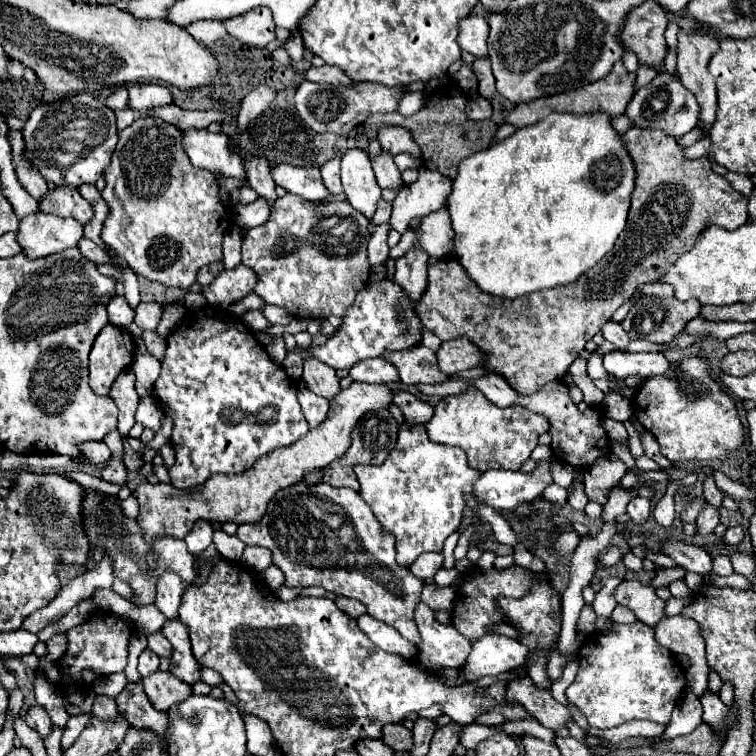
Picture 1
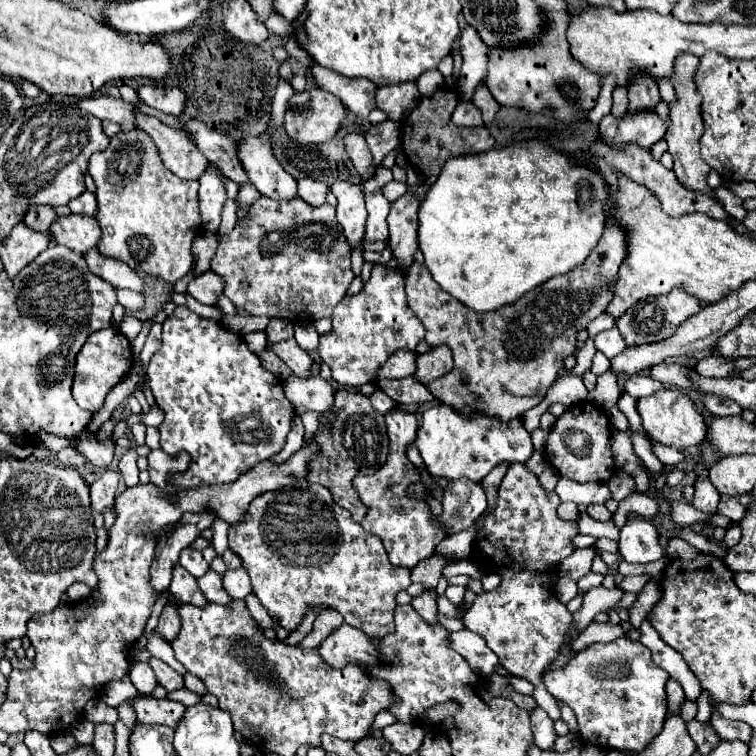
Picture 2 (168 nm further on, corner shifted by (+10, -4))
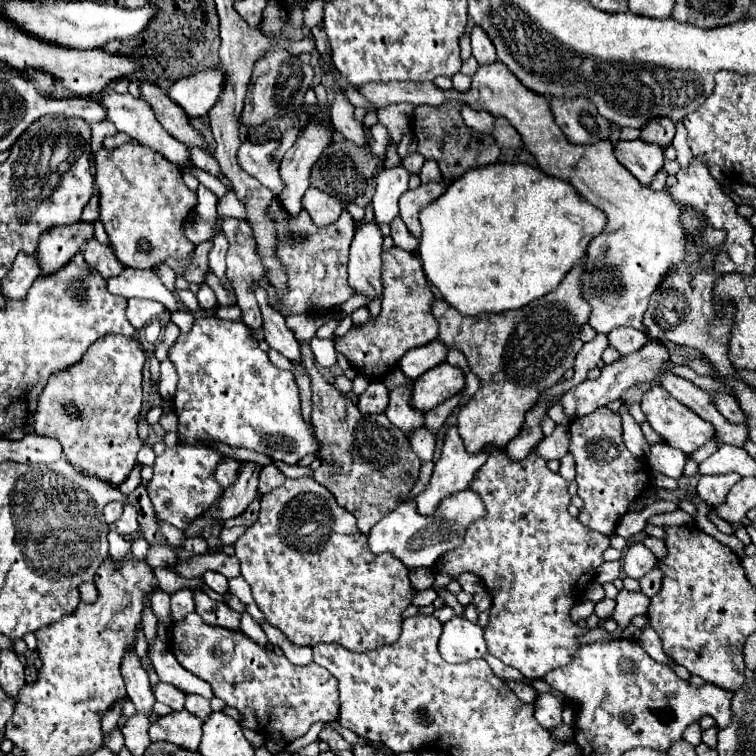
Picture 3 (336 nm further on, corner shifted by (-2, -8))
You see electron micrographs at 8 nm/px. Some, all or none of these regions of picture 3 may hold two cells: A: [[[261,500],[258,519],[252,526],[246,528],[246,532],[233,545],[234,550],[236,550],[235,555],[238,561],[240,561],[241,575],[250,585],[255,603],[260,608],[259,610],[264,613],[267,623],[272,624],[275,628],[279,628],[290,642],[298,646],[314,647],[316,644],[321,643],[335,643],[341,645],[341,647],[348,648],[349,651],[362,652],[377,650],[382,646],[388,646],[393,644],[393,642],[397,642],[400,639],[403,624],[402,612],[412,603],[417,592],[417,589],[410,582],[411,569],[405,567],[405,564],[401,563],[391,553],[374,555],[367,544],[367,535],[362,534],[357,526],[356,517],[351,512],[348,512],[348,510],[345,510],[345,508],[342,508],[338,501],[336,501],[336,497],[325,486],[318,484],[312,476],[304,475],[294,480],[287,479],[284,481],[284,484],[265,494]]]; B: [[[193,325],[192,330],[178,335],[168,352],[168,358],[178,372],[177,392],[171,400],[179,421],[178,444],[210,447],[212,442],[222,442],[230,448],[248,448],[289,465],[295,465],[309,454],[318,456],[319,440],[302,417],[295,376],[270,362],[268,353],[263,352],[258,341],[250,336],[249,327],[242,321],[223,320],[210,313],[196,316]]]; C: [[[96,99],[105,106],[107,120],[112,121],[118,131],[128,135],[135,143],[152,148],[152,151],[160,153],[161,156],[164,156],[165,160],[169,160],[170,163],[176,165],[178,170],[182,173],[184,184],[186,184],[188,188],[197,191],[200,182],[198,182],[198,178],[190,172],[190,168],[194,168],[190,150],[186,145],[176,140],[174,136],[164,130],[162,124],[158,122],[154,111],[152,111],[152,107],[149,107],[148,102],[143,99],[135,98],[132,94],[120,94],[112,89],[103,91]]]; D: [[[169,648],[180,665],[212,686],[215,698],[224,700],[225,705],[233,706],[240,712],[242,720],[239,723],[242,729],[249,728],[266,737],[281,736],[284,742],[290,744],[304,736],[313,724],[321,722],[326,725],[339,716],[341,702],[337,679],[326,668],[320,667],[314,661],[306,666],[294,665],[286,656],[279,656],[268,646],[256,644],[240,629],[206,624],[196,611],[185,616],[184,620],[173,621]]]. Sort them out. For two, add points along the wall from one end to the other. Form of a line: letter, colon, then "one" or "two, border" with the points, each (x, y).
A: one
B: one
C: one
D: one

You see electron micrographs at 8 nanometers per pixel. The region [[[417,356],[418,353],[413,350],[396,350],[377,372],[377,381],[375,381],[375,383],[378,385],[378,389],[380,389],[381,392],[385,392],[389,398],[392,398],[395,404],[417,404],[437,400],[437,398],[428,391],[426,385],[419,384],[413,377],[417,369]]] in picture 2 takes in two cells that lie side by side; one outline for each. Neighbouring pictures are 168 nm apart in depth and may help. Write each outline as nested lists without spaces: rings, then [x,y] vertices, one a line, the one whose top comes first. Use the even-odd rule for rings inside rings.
[[[396,350],[377,372],[377,381],[413,376],[417,369],[418,353],[413,350]]]
[[[406,376],[399,379],[383,379],[375,381],[378,389],[385,392],[389,398],[398,404],[417,404],[436,401],[432,393],[428,391],[426,385],[419,384],[413,376]]]

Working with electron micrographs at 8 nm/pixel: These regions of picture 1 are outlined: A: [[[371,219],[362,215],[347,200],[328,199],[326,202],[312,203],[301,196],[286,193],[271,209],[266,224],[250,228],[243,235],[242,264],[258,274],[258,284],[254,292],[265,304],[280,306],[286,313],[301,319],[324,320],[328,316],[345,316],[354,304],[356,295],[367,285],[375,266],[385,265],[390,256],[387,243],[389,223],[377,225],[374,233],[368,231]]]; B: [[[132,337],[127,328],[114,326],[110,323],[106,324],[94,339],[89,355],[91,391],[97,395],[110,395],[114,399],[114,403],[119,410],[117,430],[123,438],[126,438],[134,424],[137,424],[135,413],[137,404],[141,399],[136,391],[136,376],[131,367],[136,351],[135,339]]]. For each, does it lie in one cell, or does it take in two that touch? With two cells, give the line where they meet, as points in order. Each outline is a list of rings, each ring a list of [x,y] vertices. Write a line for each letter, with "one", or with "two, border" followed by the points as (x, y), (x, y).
A: two, border (371, 234), (366, 244), (366, 262), (372, 270)
B: two, border (130, 367), (126, 367), (113, 381), (110, 386), (110, 394)

